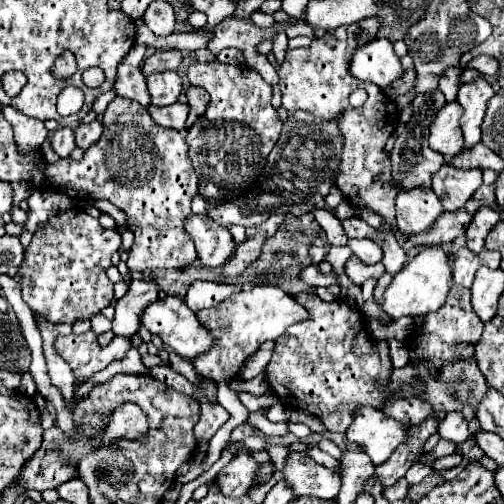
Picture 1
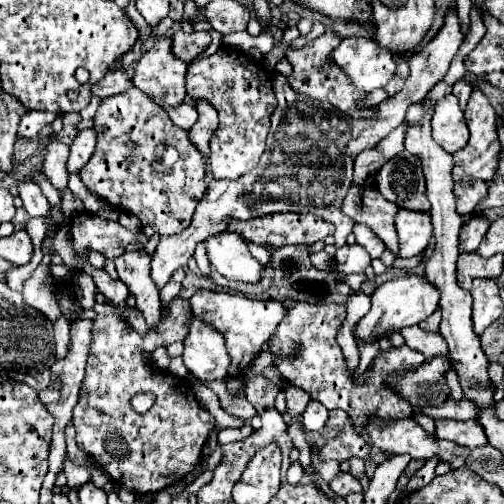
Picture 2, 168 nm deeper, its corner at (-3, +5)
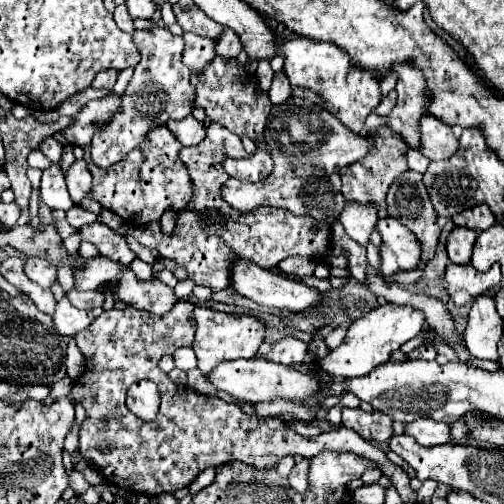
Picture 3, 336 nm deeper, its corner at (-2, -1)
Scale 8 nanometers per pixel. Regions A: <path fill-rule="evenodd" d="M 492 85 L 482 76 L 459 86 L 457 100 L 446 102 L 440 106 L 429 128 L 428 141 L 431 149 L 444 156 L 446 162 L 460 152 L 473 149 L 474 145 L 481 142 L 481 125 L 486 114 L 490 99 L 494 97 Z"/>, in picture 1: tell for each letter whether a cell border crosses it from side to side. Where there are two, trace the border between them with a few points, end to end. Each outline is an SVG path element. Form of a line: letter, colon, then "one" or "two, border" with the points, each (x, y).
A: two, border (457, 100), (462, 110), (460, 116), (463, 141), (462, 151)

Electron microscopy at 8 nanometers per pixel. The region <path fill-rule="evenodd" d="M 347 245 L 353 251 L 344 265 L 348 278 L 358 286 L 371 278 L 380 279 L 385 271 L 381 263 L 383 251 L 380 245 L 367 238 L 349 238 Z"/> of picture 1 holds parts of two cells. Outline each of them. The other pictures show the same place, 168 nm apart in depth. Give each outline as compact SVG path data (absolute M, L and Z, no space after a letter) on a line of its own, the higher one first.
M349 238L348 247L365 264L375 264L381 262L383 251L380 245L367 238Z
M353 254L344 265L344 273L358 286L362 286L363 281L371 278L380 279L384 271L383 263L365 264L357 255Z

